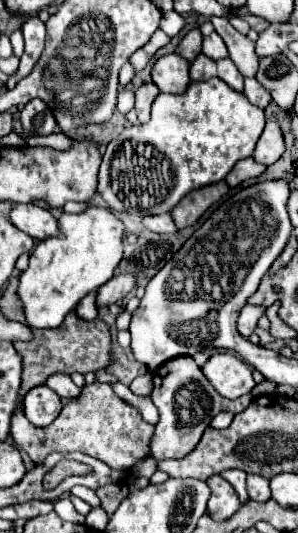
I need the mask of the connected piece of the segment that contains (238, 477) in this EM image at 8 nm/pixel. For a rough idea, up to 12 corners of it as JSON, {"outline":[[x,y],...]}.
{"outline":[[224,470],[222,478],[228,480],[238,492],[242,502],[246,494],[246,472]]}

